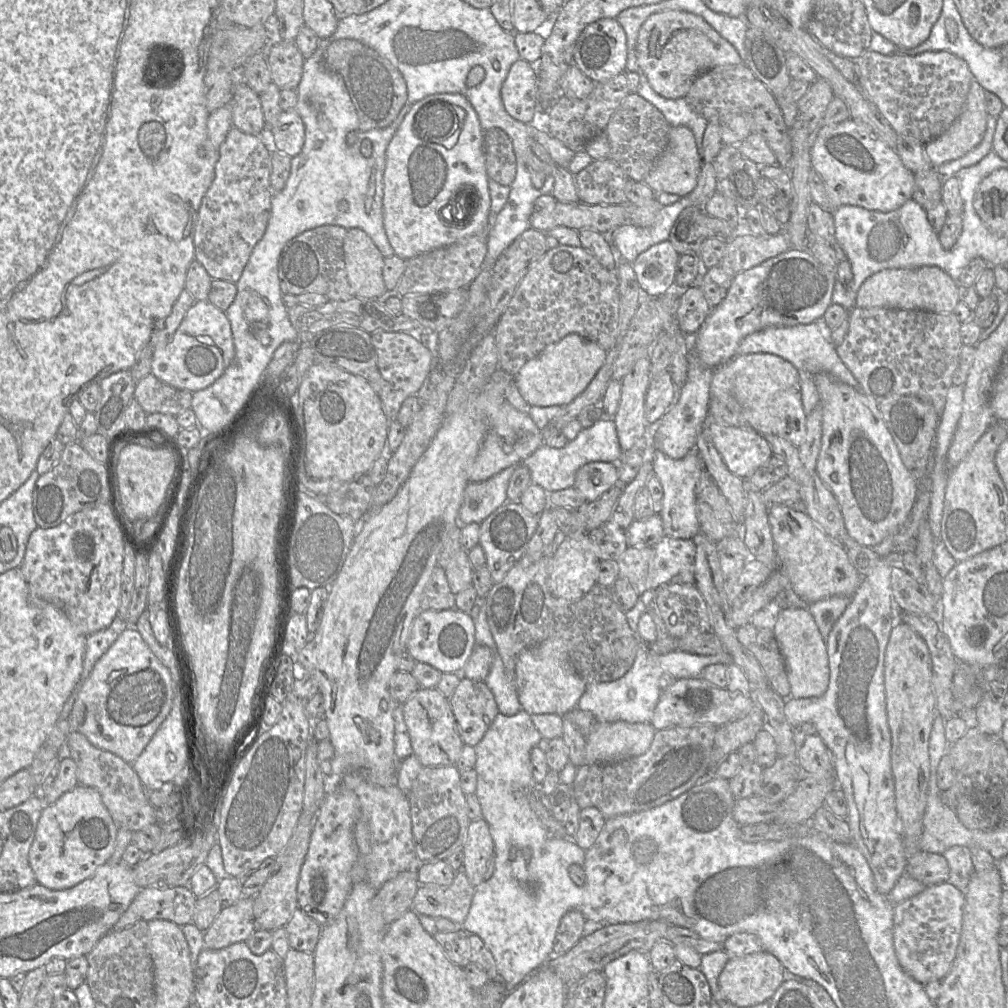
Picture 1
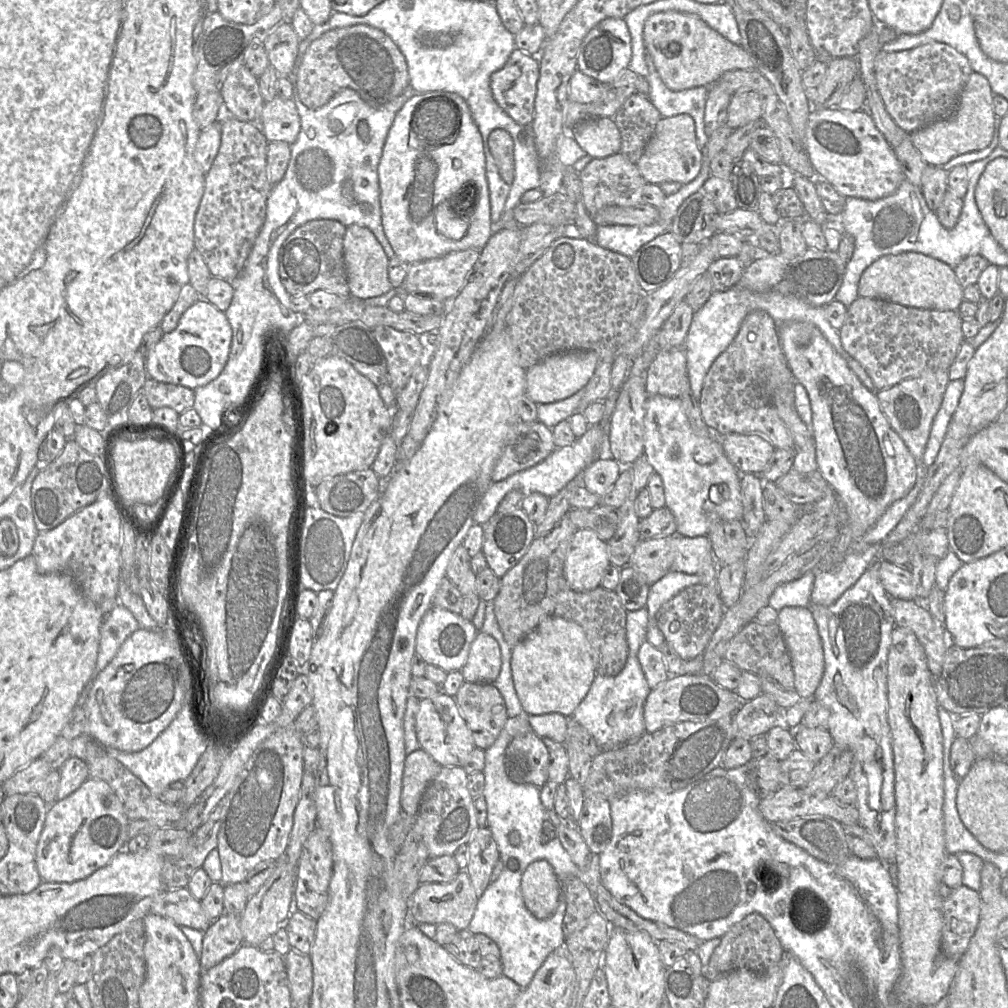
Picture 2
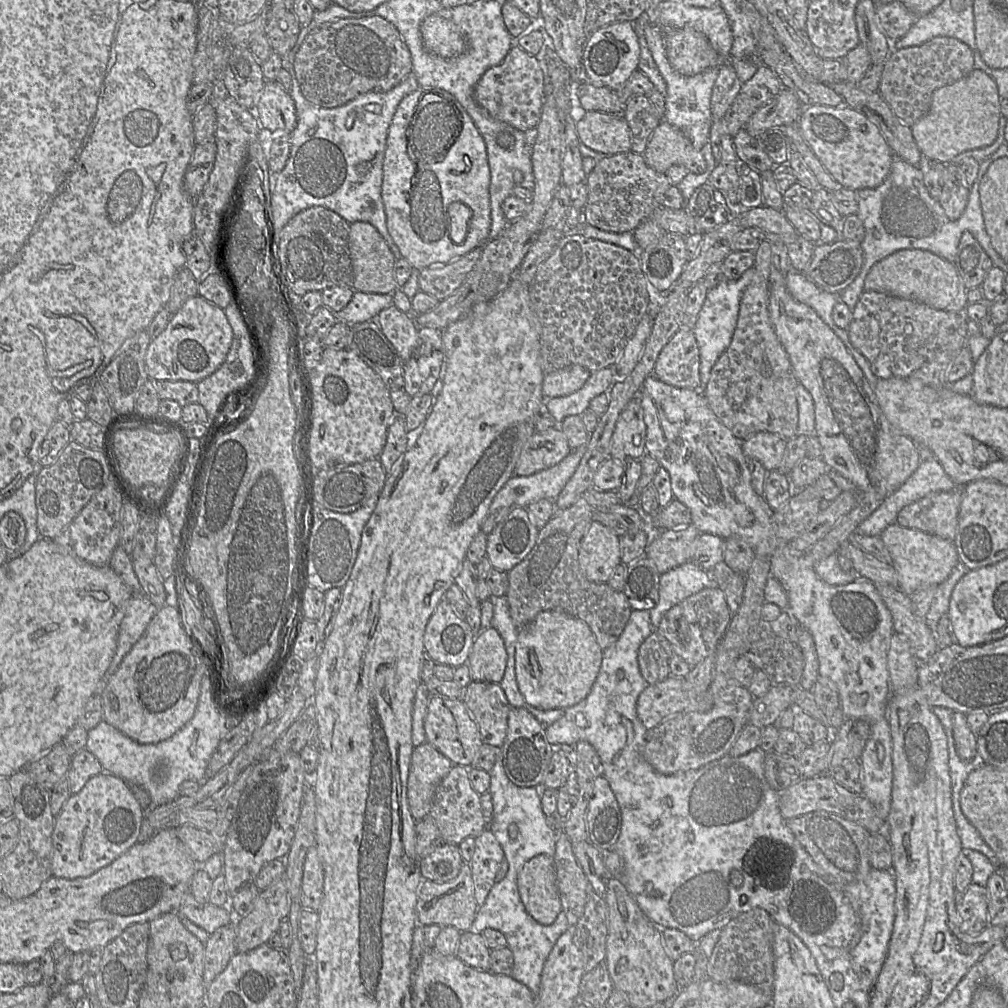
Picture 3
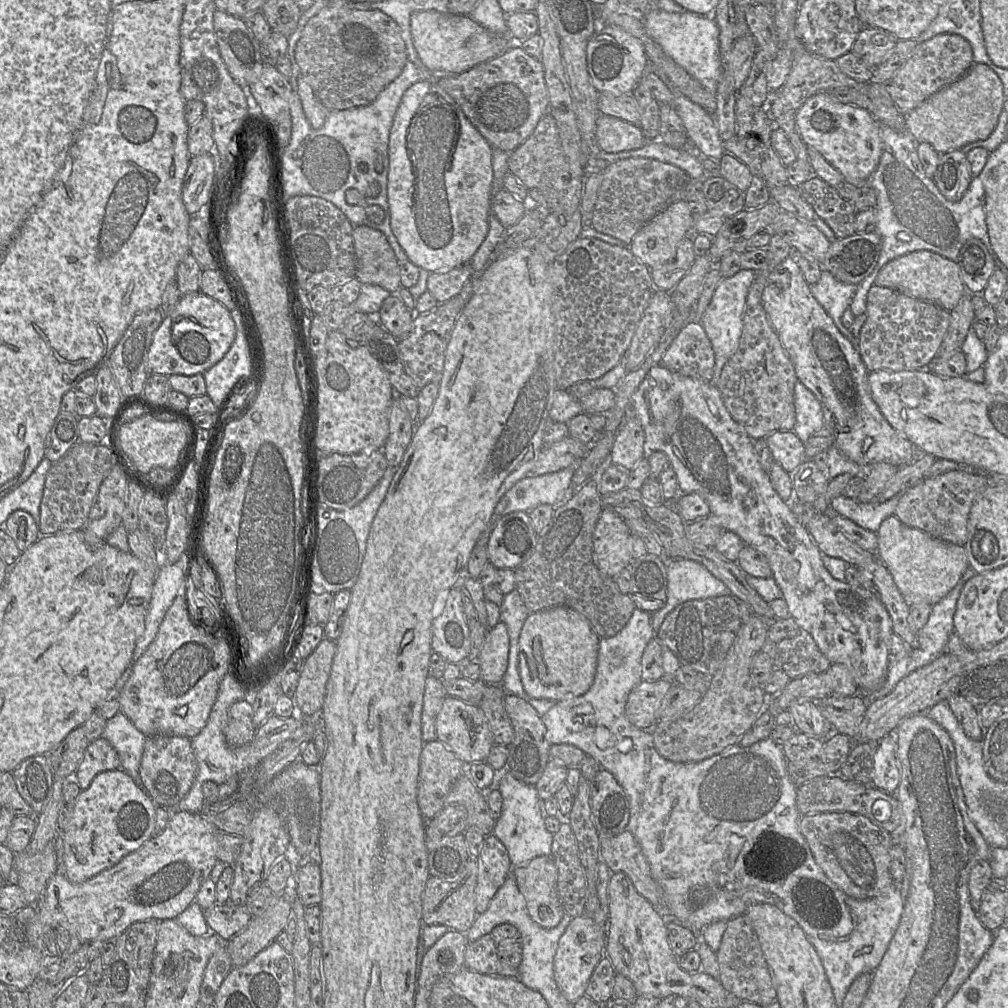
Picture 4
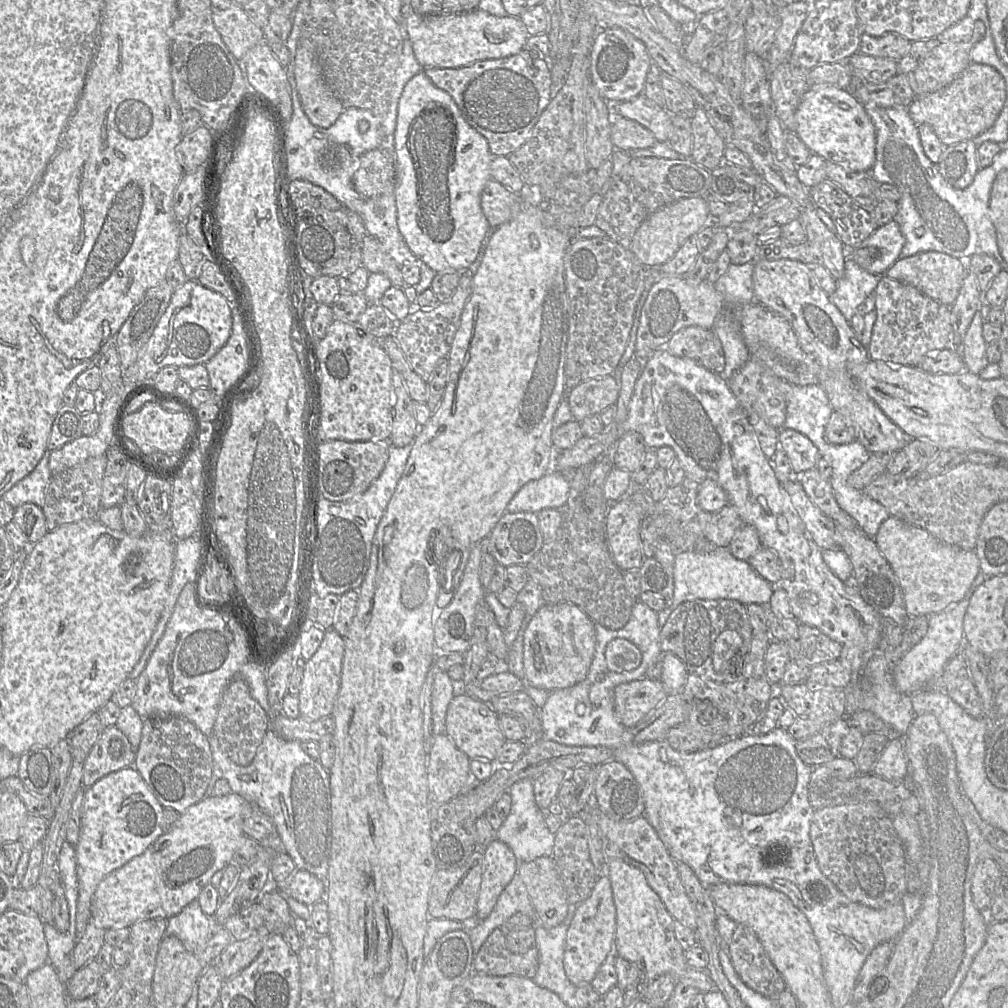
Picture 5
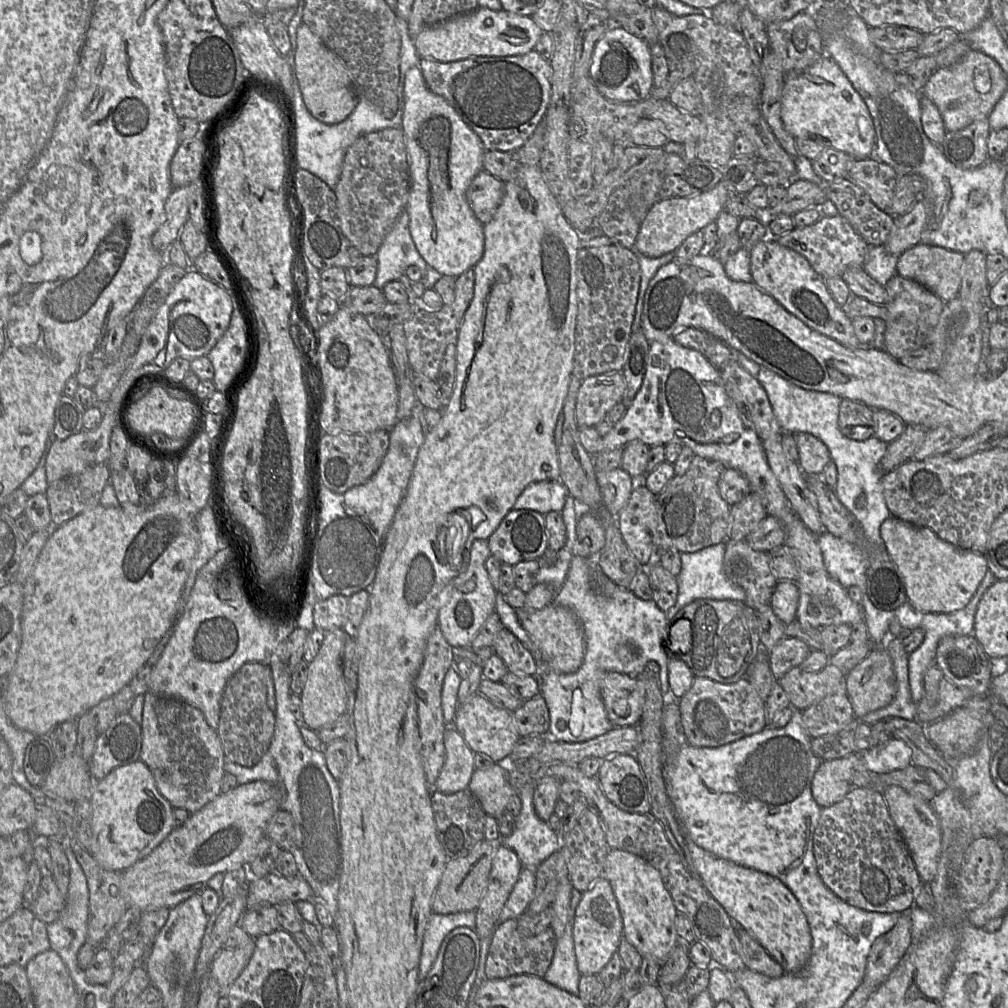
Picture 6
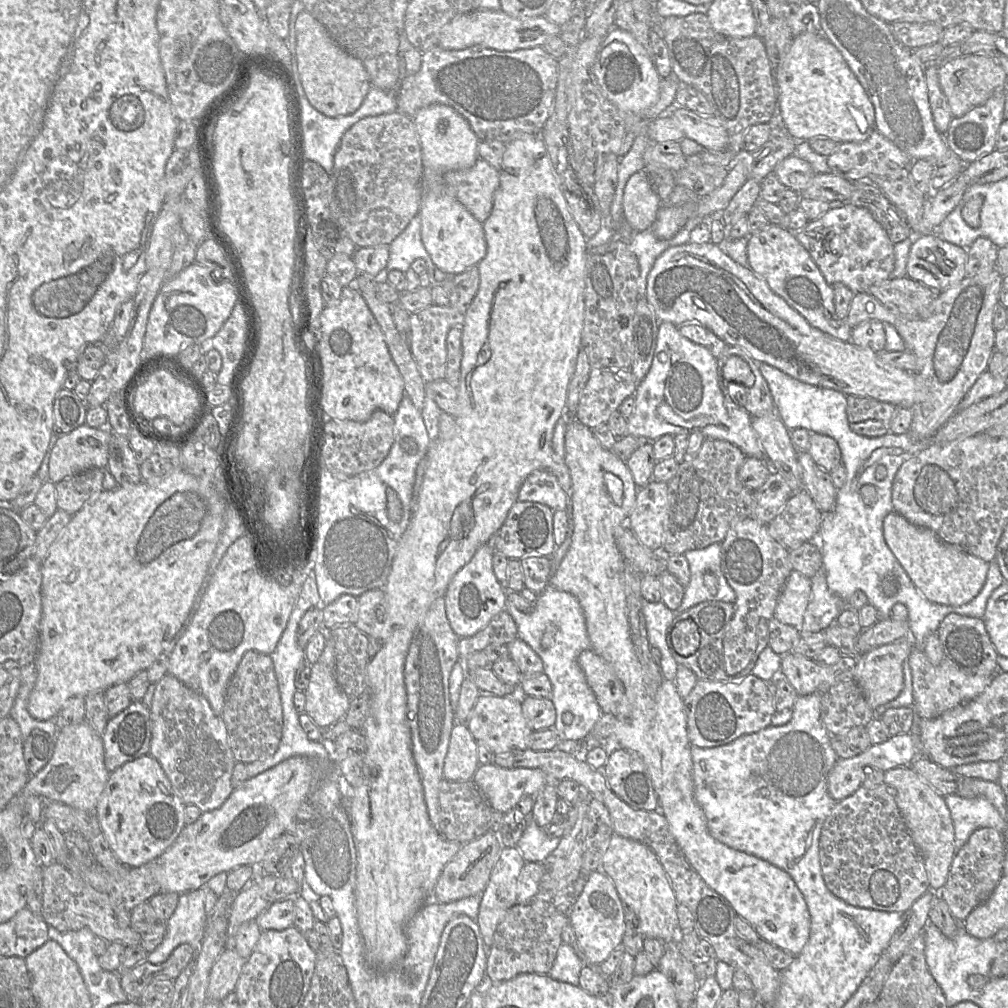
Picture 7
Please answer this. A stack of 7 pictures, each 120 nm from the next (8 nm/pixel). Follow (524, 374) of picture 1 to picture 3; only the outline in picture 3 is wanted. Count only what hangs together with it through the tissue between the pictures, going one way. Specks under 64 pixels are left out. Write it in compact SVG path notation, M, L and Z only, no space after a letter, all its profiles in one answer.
M577 364L569 365L544 375L542 393L544 398L566 396L579 390L591 372Z

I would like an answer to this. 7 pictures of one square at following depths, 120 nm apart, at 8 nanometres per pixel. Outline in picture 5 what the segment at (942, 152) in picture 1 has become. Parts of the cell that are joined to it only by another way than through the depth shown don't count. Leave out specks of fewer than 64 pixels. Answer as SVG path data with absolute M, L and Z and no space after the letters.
M969 65L946 87L925 95L916 95L907 107L912 120L919 126L929 124L943 146L950 146L988 130L1006 103L1006 85L1002 75L992 66Z

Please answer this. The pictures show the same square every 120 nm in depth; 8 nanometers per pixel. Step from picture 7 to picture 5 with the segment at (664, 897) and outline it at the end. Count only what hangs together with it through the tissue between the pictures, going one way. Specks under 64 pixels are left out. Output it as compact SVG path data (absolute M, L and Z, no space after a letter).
M621 859L607 861L604 874L608 876L612 886L613 898L616 907L616 938L615 953L632 963L640 970L640 980L653 981L663 974L670 974L676 981L690 982L701 994L705 994L715 988L713 980L705 970L697 970L687 964L684 958L684 950L677 941L674 933L674 918L667 911L657 893L649 886L641 870L633 867Z

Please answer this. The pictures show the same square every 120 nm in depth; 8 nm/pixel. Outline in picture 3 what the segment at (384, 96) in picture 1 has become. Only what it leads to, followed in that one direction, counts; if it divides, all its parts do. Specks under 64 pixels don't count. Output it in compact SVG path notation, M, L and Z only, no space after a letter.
M374 15L325 22L304 39L294 59L297 81L311 103L333 108L361 94L386 92L412 72L411 55L393 24Z

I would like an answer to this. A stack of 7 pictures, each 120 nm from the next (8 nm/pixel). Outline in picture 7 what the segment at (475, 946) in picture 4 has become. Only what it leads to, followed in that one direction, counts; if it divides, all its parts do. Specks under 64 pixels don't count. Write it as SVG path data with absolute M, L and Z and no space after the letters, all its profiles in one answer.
M530 904L514 905L494 933L494 941L487 957L487 977L493 983L499 983L524 973L548 974L563 943L562 931L570 923L568 917L569 915L543 916Z

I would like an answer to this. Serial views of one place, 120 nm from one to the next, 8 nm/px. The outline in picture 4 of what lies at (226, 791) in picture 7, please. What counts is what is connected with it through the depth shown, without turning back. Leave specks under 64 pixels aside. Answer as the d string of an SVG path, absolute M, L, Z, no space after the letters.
M165 735L147 737L140 763L140 777L146 792L157 806L174 809L191 789L196 768L189 738Z

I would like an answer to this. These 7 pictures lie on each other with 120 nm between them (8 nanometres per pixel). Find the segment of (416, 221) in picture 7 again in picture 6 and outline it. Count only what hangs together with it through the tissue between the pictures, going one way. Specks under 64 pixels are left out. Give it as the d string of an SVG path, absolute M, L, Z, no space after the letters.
M402 210L394 225L386 234L376 255L377 273L373 285L382 289L392 280L398 280L405 274L409 265L416 265L426 274L428 263L418 252L409 230L409 216Z

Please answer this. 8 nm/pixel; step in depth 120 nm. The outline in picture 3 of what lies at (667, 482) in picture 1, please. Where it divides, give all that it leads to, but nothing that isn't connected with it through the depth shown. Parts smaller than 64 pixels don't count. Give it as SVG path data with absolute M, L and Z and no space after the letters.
M650 375L642 384L639 397L646 424L646 453L669 473L674 499L690 510L691 524L700 533L717 535L723 539L739 537L755 551L771 535L773 511L766 500L752 488L748 459L742 451L742 440L736 438L716 417L701 390L677 388Z

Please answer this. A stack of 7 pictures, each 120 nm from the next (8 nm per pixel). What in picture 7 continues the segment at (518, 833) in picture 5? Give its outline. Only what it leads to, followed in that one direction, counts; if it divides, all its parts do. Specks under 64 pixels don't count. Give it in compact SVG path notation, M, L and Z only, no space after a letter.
M531 817L516 847L526 862L542 863L559 845L561 838L550 838Z

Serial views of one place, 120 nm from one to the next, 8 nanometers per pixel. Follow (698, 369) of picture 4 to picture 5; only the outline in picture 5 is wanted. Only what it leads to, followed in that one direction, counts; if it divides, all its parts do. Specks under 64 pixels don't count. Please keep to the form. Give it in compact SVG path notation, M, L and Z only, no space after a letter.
M684 327L671 337L664 348L674 356L696 361L712 373L720 374L724 371L724 351L712 328Z

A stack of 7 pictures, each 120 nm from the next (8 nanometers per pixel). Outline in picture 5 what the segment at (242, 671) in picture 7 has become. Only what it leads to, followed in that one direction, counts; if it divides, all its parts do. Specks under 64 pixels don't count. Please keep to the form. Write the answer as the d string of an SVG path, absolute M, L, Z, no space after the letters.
M239 676L225 688L214 724L214 735L228 758L239 766L248 766L269 729L269 714L252 697L247 683Z

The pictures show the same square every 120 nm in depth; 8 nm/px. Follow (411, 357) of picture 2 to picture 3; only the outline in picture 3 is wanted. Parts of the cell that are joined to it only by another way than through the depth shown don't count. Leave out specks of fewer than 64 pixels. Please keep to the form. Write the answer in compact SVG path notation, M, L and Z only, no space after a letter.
M392 304L379 312L377 323L402 362L407 361L417 347L418 326L413 315L401 312Z

